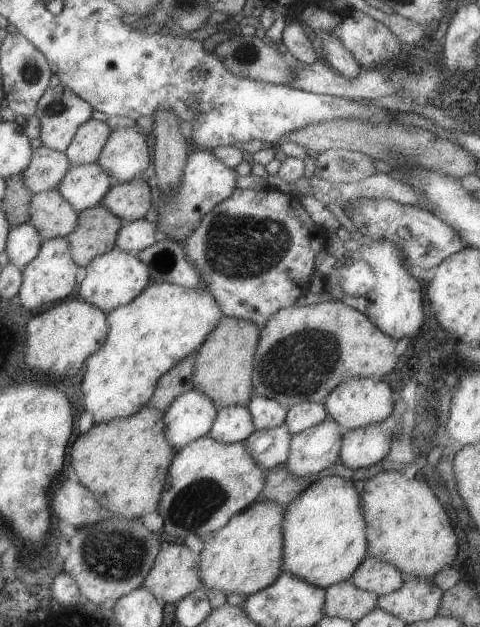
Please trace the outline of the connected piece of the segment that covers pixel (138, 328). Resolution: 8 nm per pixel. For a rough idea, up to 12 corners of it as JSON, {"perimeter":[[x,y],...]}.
{"perimeter":[[151,283],[109,311],[79,379],[105,425],[159,377],[223,317],[205,287]]}

